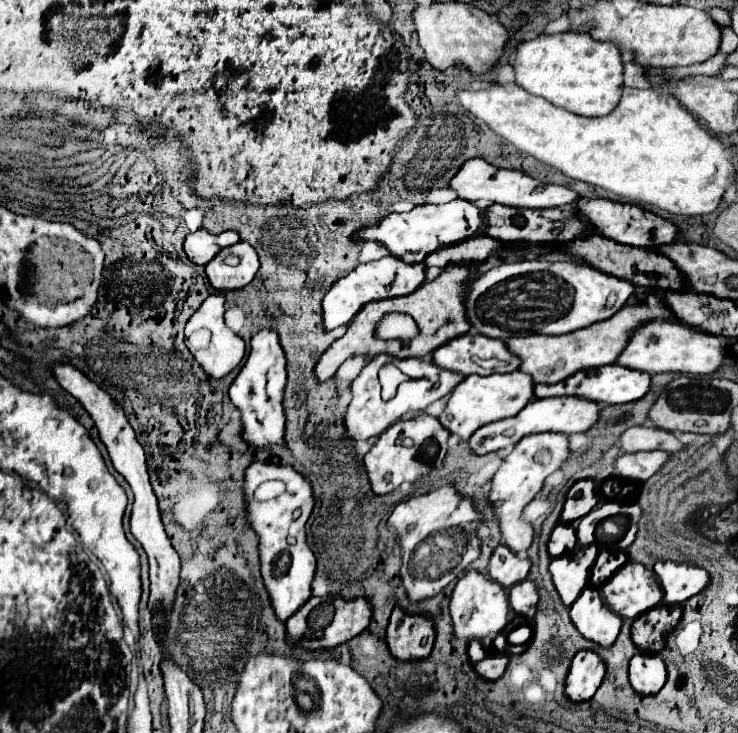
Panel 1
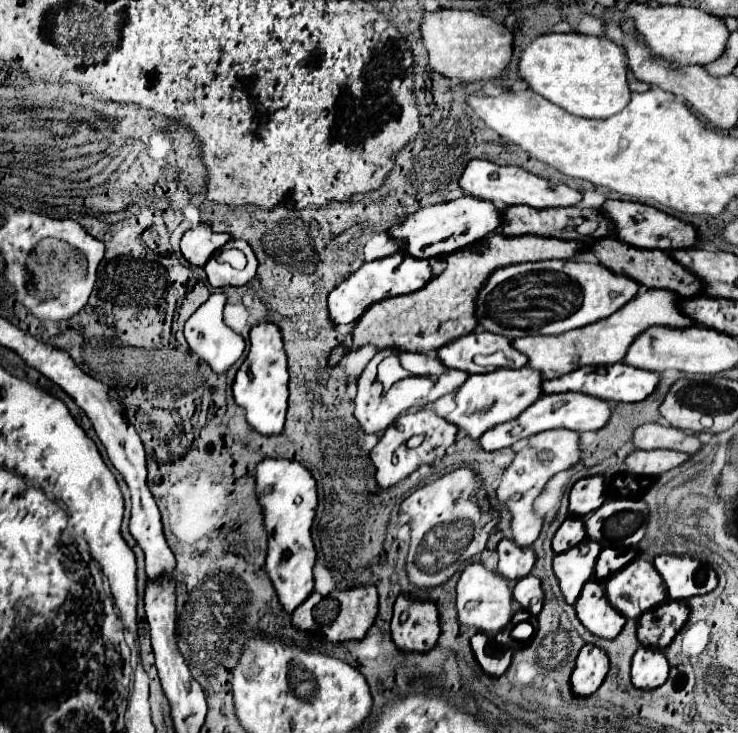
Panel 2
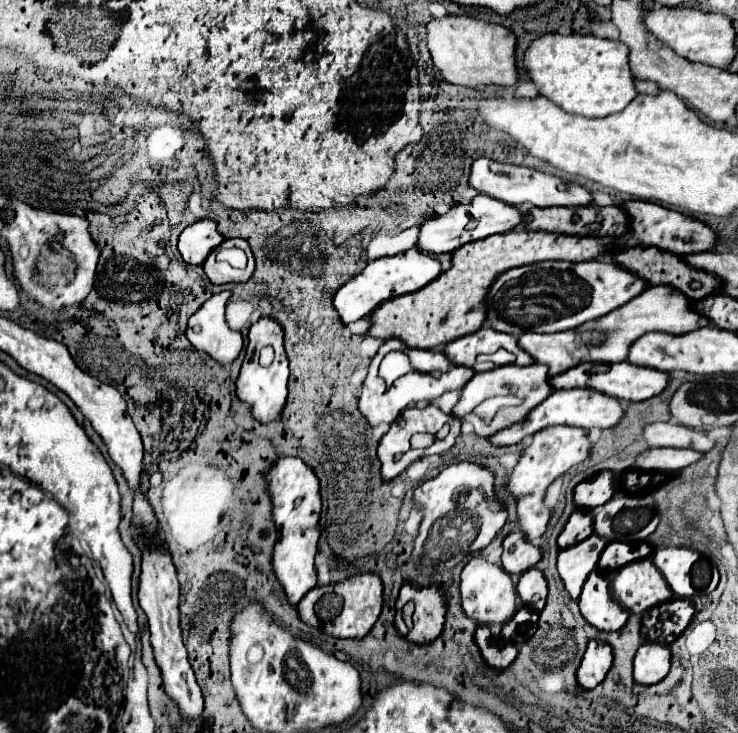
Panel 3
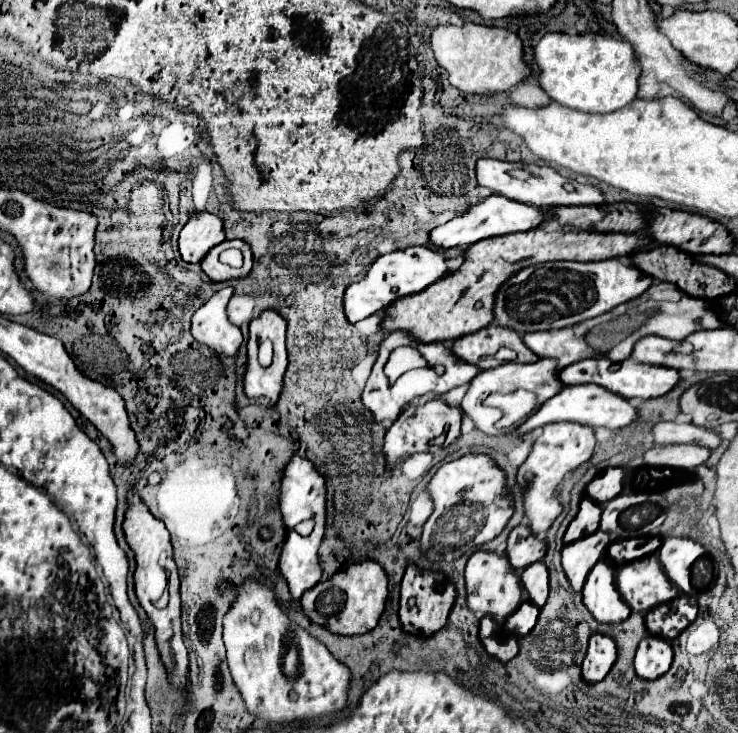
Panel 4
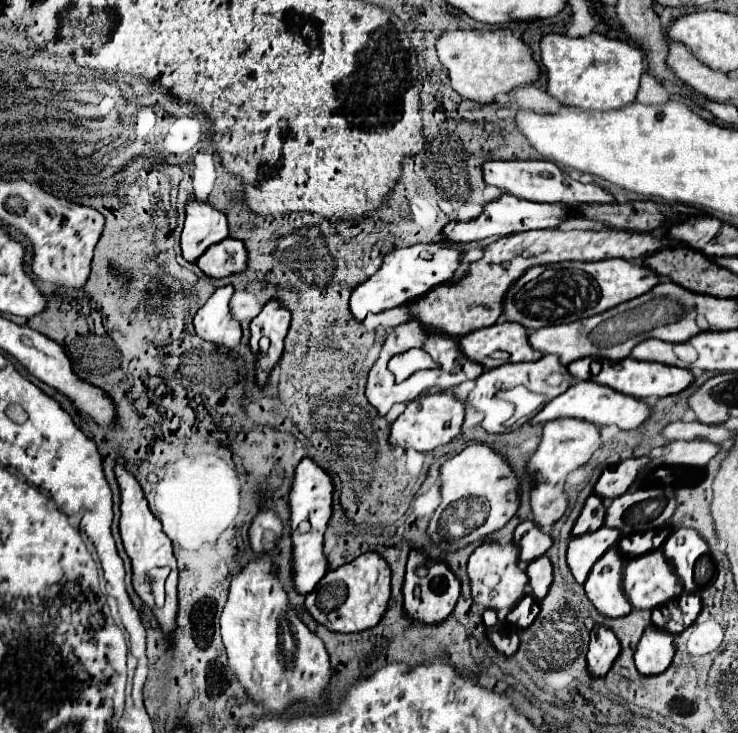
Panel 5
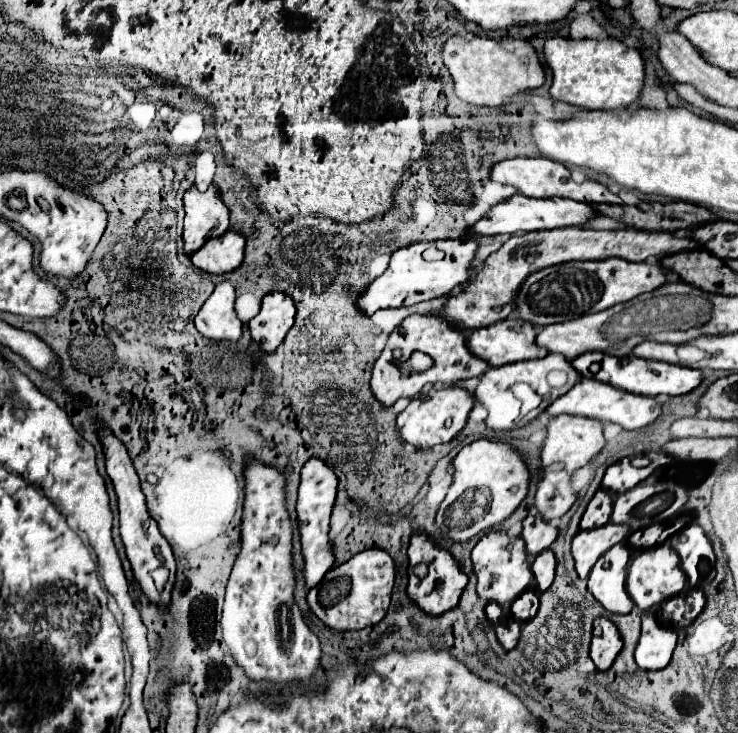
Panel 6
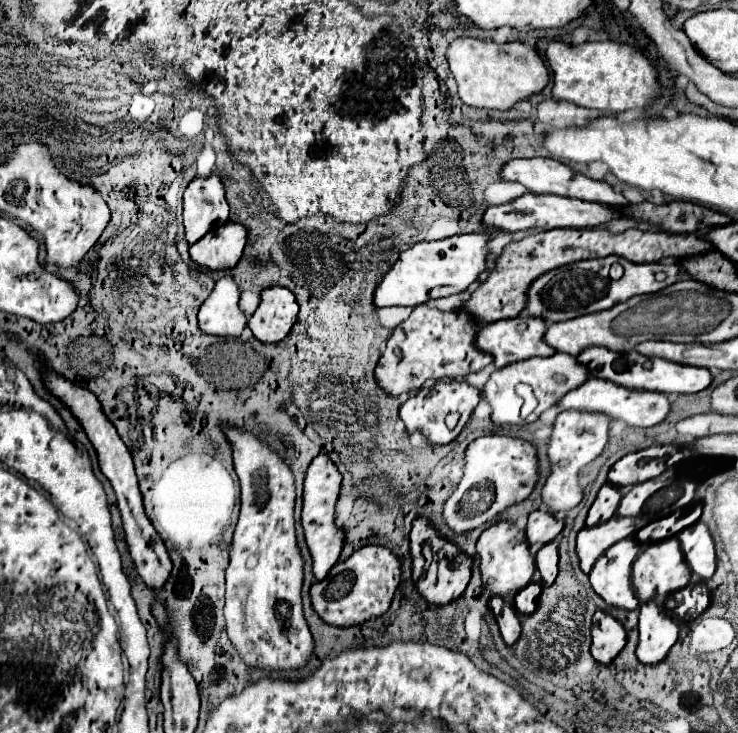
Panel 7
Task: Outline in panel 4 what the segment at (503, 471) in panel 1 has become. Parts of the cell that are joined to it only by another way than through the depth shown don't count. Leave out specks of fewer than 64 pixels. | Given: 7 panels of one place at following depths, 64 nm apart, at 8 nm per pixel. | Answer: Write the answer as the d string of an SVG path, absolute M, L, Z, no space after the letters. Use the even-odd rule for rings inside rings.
M558 422L544 426L544 432L536 438L532 452L528 454L526 462L518 468L516 482L522 488L524 496L524 516L528 518L528 526L532 528L532 534L544 534L550 524L556 520L556 516L562 512L560 502L554 498L556 486L562 482L564 474L578 468L586 460L590 460L594 452L594 432L588 426L574 424L574 422Z

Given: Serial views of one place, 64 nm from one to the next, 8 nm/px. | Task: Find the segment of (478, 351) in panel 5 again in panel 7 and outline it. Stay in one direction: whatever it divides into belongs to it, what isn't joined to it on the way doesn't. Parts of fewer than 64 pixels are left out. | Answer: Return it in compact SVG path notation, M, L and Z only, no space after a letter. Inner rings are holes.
M508 318L508 320L500 320L500 322L492 322L492 324L486 324L478 330L476 334L476 348L494 356L494 364L496 368L502 368L506 364L512 364L512 362L520 362L520 360L528 360L528 358L534 358L534 356L552 356L554 350L544 344L542 336L544 336L544 330L546 330L546 324L544 320L540 318Z

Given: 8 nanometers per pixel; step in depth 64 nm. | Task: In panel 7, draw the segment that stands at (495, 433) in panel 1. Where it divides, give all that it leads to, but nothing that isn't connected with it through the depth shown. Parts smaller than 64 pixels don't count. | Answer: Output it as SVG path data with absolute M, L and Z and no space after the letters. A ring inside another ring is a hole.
M588 378L582 386L574 388L568 392L558 404L560 410L584 410L584 412L604 412L612 420L622 420L628 426L634 428L648 428L658 422L662 422L670 410L670 400L666 394L658 392L640 392L640 390L630 390L622 388L618 384L612 384L608 380L600 378Z

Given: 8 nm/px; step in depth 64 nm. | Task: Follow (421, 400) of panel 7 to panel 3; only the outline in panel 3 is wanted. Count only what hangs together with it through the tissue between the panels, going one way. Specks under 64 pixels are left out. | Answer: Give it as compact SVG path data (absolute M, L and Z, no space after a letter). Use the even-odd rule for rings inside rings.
M430 404L430 406L426 406L426 408L408 408L408 410L404 410L404 412L394 420L394 424L390 426L390 430L382 436L382 440L380 440L380 444L378 444L378 460L380 460L380 464L382 464L382 470L380 470L382 480L384 480L384 482L390 482L390 480L394 480L396 476L400 476L412 462L416 462L416 460L420 460L420 458L424 458L424 456L442 454L442 452L450 450L450 448L454 446L454 440L458 438L458 434L460 434L460 420L454 418L454 416L450 416L450 414L440 412L434 404ZM446 424L450 426L450 432L448 432L448 436L446 436L444 440L434 440L434 444L428 446L428 448L424 448L424 450L412 450L412 448L410 448L410 438L412 438L412 434L418 434L418 432L438 434L440 428L446 426Z

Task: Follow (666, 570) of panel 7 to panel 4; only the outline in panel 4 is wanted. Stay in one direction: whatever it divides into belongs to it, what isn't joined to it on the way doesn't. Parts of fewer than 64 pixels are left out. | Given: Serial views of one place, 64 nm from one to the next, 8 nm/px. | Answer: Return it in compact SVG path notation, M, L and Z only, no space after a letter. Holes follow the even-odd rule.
M656 554L620 566L616 572L616 588L632 612L648 612L678 596L678 588L660 568Z

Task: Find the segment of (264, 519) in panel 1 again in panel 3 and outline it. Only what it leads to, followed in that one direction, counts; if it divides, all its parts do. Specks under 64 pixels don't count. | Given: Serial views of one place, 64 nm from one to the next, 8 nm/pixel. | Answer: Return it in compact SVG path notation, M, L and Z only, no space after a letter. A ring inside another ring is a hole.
M292 456L278 458L264 474L264 480L268 496L272 500L272 520L274 524L280 524L280 538L274 544L272 552L272 568L284 588L286 600L296 606L298 600L304 598L316 586L314 556L320 538L320 482L310 466L306 466L300 458Z

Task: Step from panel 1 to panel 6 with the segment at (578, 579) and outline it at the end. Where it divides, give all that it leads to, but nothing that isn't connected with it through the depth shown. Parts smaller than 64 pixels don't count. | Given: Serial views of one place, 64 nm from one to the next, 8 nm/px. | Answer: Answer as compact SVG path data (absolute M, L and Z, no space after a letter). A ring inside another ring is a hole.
M606 524L602 528L592 528L578 532L572 540L572 556L574 568L580 580L586 580L596 560L610 550L614 544L622 542L628 536L628 528L622 524Z

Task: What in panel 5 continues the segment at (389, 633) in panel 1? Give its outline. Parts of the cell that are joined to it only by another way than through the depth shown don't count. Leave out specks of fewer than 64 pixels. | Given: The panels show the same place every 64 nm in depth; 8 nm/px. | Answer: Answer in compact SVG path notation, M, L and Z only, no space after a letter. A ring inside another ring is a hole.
M410 552L402 594L404 594L404 614L406 614L406 618L428 624L428 626L436 626L436 624L444 622L450 616L450 612L454 610L456 600L460 596L460 582L456 580L456 576L450 572L450 568L444 562L426 562L426 558L420 552ZM424 564L428 566L428 574L418 576L416 570Z

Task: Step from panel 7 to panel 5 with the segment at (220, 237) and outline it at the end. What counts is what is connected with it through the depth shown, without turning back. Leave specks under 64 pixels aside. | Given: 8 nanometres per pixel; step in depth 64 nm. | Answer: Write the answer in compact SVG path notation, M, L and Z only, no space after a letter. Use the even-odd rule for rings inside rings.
M226 238L210 246L196 264L210 278L226 278L230 274L238 274L248 268L248 250L240 240ZM230 254L234 254L232 260L228 258Z

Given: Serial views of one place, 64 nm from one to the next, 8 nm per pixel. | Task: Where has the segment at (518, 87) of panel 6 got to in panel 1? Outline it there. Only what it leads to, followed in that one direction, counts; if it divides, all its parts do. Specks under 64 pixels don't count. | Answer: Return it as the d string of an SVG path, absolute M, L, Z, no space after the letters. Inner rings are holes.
M432 2L430 6L416 6L412 20L418 32L418 42L426 52L426 60L438 70L464 64L472 70L472 74L484 74L502 56L504 42L508 40L506 28L496 18L472 4Z

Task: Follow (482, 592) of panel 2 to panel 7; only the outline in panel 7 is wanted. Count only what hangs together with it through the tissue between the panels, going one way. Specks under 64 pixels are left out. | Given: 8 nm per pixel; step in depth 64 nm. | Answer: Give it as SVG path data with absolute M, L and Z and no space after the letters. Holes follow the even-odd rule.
M498 522L486 528L476 542L476 554L480 558L482 588L492 596L510 600L514 594L518 594L522 588L526 588L532 582L532 576L536 572L524 530L518 530L508 522Z

